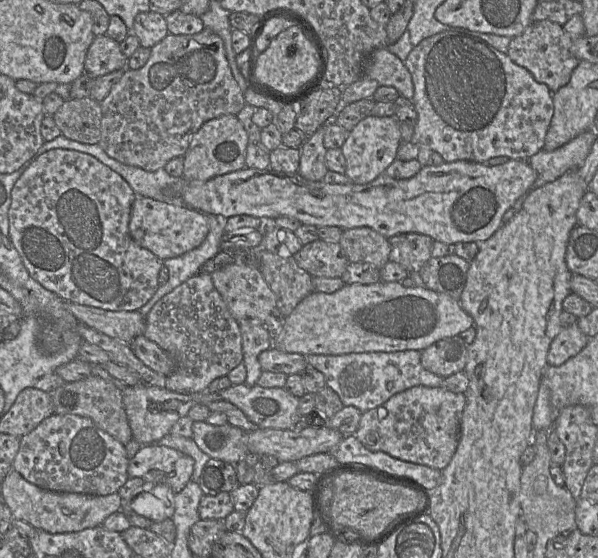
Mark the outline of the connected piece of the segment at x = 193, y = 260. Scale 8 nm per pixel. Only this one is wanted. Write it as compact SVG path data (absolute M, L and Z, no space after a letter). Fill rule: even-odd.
M206 214L207 215L207 221L209 225L209 233L204 240L204 242L198 246L197 248L186 252L183 255L180 255L175 258L169 258L164 260L163 265L164 267L167 267L169 271L169 278L167 282L164 285L160 285L157 289L156 293L153 295L153 297L144 305L142 306L138 311L146 317L146 315L149 313L149 311L153 308L153 306L166 294L171 292L173 289L175 289L177 286L184 283L186 280L191 278L192 276L196 275L201 266L207 262L209 259L213 258L219 251L220 251L220 242L225 235L225 220L223 216L216 216L213 214Z

